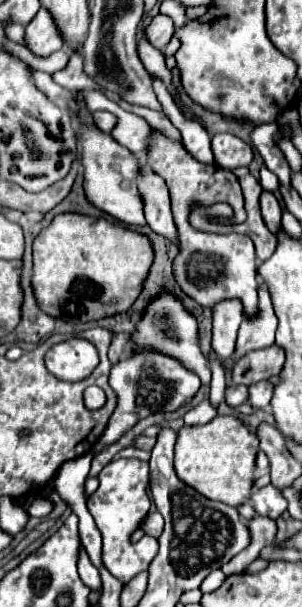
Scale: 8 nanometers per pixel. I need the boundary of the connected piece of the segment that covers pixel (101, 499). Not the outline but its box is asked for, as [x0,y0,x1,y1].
[87,459,159,583]

